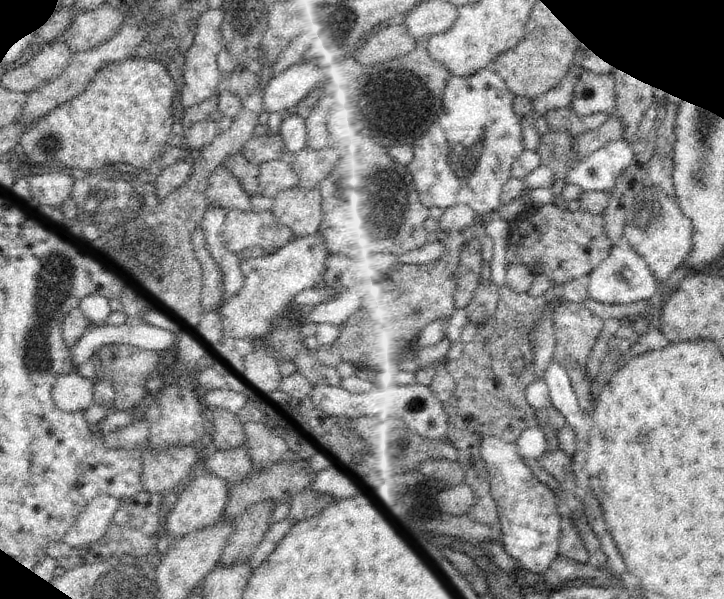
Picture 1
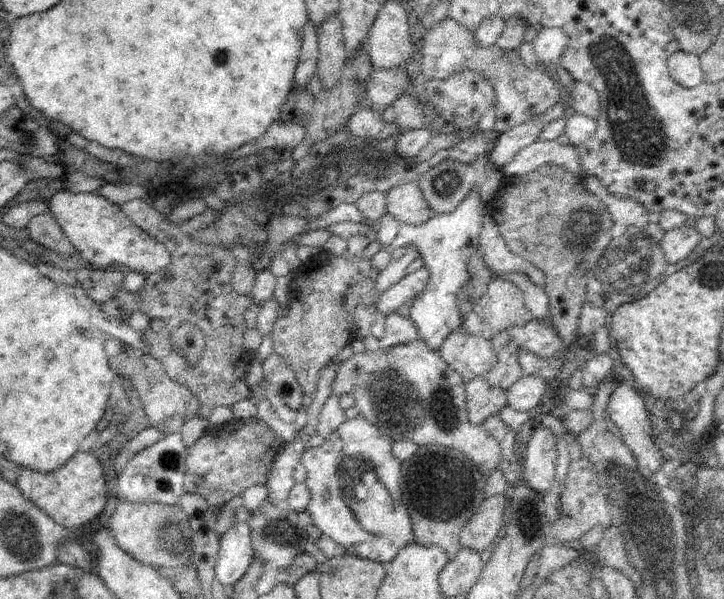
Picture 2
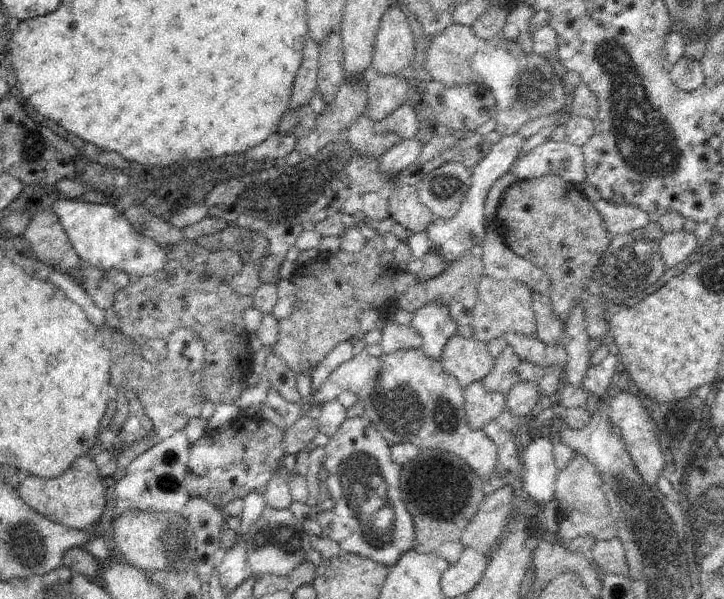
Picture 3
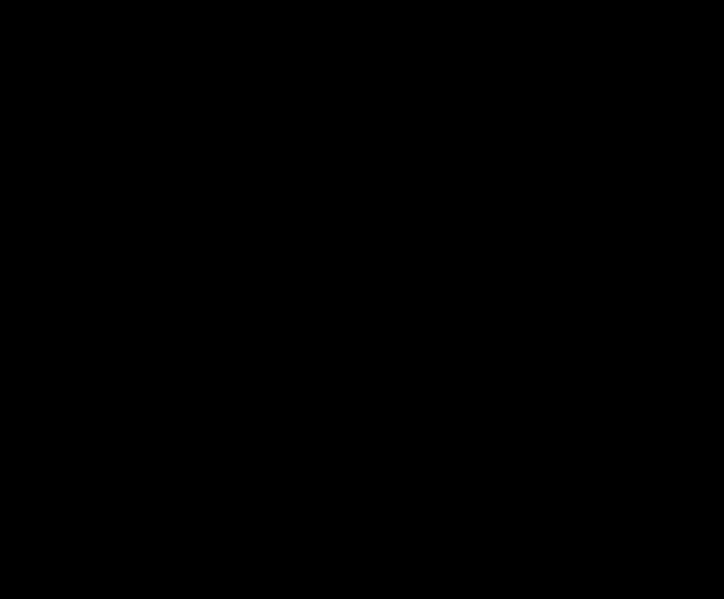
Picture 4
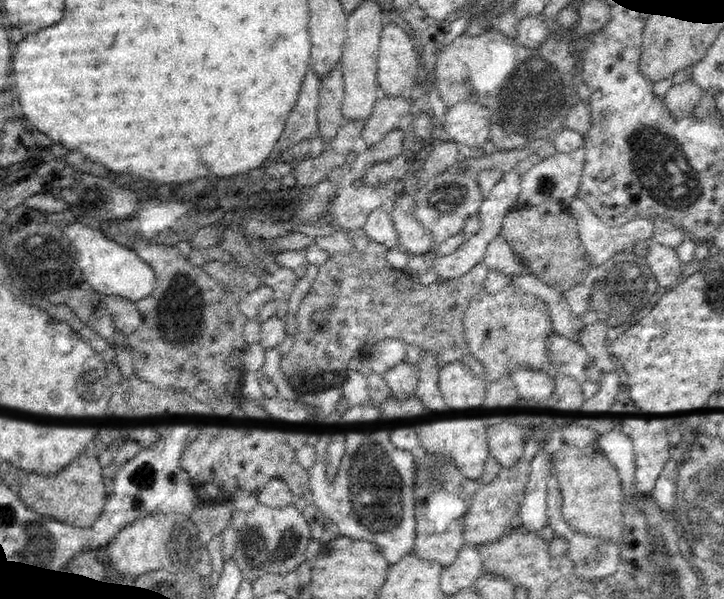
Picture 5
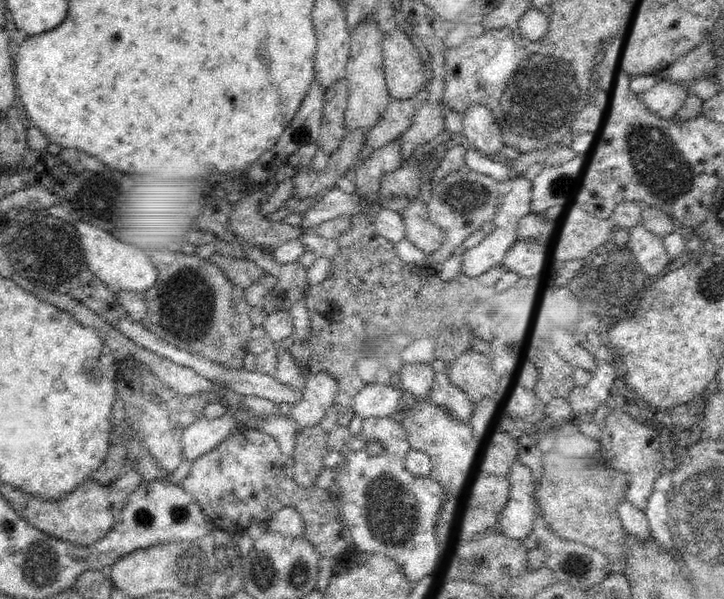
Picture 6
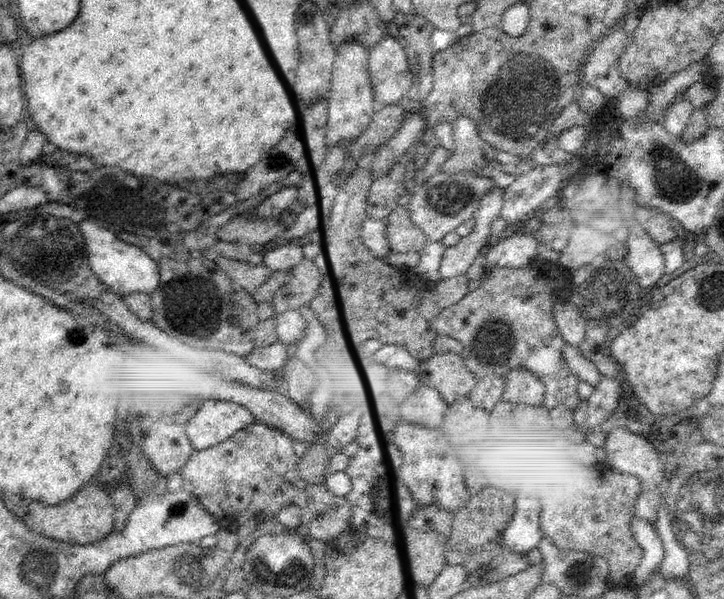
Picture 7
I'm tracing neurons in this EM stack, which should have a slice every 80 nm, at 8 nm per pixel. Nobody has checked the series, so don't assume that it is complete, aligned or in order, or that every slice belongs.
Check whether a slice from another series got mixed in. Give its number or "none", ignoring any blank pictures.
none

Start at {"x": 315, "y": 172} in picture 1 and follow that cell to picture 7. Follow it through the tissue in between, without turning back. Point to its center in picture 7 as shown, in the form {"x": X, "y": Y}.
{"x": 463, "y": 424}

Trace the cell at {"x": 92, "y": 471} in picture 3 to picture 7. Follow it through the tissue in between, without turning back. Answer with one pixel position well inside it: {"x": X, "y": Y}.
{"x": 88, "y": 518}

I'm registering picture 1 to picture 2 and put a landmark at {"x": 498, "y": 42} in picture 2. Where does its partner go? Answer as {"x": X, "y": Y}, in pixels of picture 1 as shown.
{"x": 114, "y": 431}

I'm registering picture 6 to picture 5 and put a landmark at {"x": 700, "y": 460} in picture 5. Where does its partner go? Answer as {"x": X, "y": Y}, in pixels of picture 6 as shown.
{"x": 694, "y": 470}

